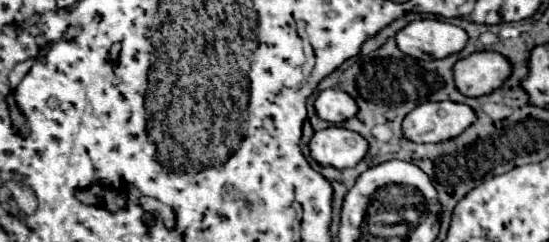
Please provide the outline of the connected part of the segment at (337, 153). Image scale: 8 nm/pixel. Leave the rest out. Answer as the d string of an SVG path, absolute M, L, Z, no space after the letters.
M327 127L317 131L309 141L311 157L325 167L353 167L367 153L367 141L349 129Z

